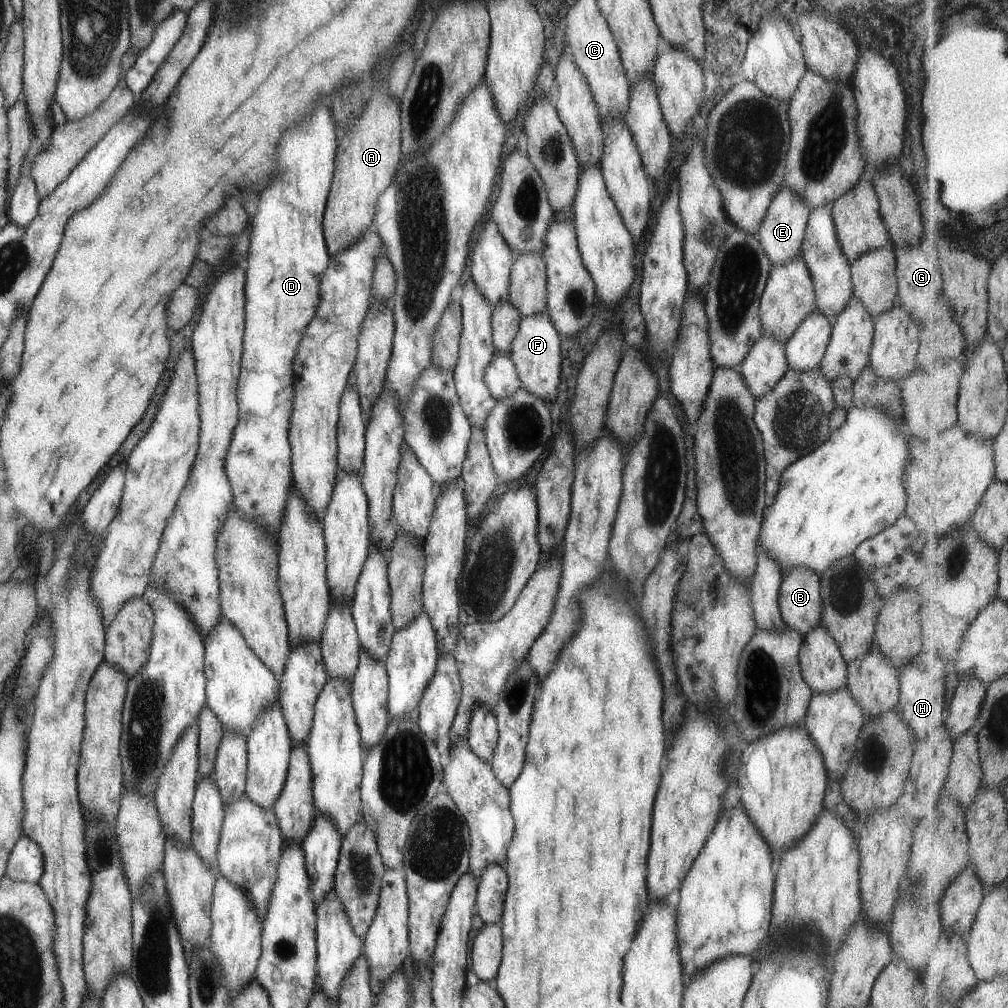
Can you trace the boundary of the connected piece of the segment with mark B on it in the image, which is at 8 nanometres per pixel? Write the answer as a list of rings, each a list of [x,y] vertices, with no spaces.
[[[788,570],[778,592],[782,620],[805,637],[820,624],[822,616],[821,576],[814,570]]]

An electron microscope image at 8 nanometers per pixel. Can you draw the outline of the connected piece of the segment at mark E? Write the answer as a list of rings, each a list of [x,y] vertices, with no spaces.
[[[788,187],[780,188],[774,194],[774,200],[768,207],[758,231],[762,250],[770,258],[771,266],[782,266],[802,254],[802,243],[810,213],[810,206],[806,206],[806,202],[802,202],[802,198],[798,194],[794,194],[794,190],[790,190]]]

